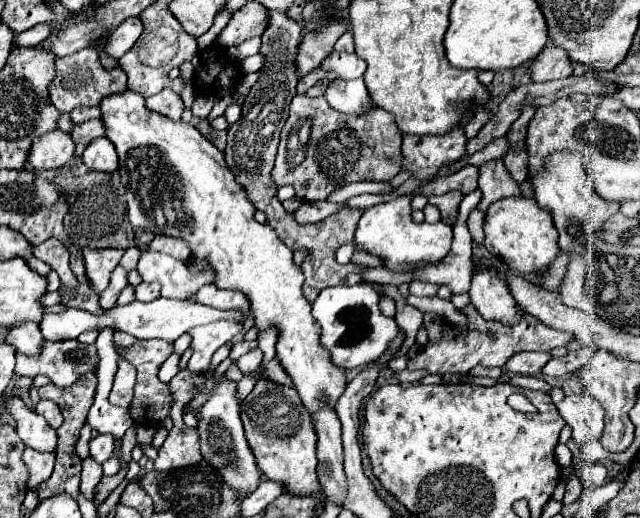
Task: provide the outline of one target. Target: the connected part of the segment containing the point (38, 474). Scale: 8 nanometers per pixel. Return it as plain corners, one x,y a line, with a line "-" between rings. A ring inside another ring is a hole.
26,447
24,455
22,455
24,463
30,469
30,479
28,479
28,487
36,487
38,483
42,483
44,479
48,479
52,475
54,469
54,453
42,453
42,451
34,451
30,447

